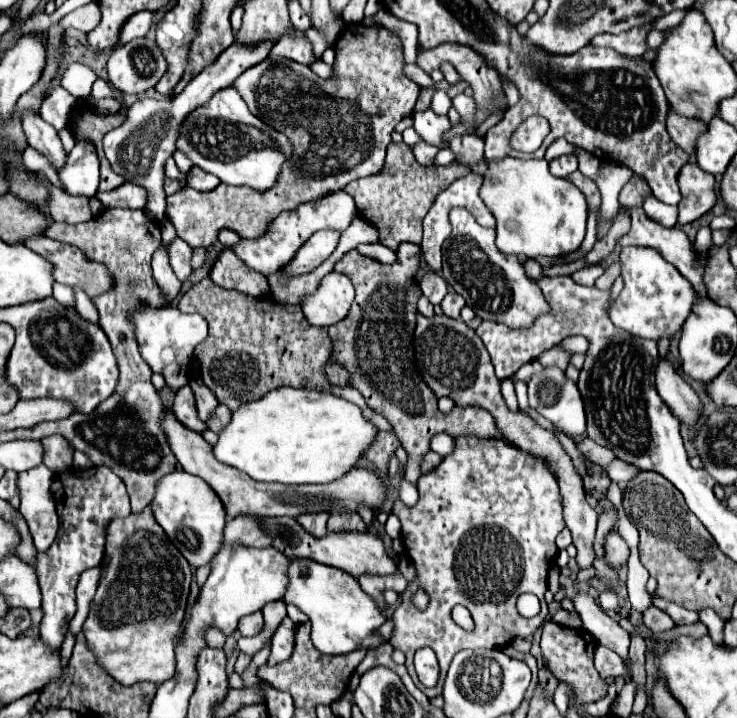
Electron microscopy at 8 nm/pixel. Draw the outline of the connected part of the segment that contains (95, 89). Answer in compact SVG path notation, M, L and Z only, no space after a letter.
M98 78L98 80L94 82L94 86L92 86L92 96L94 96L96 100L116 98L116 94L114 94L112 86L110 86L110 84L108 84L108 80L104 80L104 78Z

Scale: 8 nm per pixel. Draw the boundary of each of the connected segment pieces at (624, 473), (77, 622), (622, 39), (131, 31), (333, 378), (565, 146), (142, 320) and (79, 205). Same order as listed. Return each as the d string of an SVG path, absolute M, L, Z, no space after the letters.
M612 460L606 468L604 468L606 476L612 480L612 482L628 482L634 478L636 472L636 466L628 466L626 462L620 462L620 460Z
M92 568L92 570L86 570L82 576L80 576L80 582L78 582L78 588L76 588L76 596L78 596L78 610L70 622L70 630L72 634L76 636L78 630L82 628L86 616L88 616L88 608L90 608L90 602L94 598L94 592L96 592L96 586L98 586L98 578L100 578L100 568Z
M650 24L646 26L638 26L632 28L624 34L600 34L596 38L592 38L592 46L604 46L604 48L612 48L624 56L630 58L638 58L646 52L646 34L650 32Z
M140 12L134 14L134 18L128 18L128 26L120 30L120 42L130 42L134 38L144 38L154 22L154 12Z
M328 360L328 362L326 362L324 374L326 374L326 378L328 378L328 382L330 382L332 386L340 386L340 388L352 386L352 384L350 384L350 372L348 372L346 368L342 368L336 360Z
M558 138L558 140L554 140L554 142L548 146L544 158L550 162L550 160L554 160L556 156L562 156L562 154L576 154L576 146L570 144L570 142L566 142L566 140L562 140L562 138Z
M138 302L130 310L130 320L134 324L134 334L136 334L136 342L140 346L140 354L146 360L146 364L152 368L152 372L162 374L166 378L166 384L174 392L180 386L188 384L188 380L190 380L188 360L190 360L196 344L208 336L206 320L200 314L184 314L172 306L158 310L144 302Z
M52 186L52 202L48 202L48 206L50 206L52 218L56 222L80 224L80 222L88 222L92 218L88 198L70 196L58 186Z

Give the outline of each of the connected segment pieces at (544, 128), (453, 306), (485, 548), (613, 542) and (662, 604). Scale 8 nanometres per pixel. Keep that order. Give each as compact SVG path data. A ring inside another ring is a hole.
M530 116L528 120L524 120L512 134L510 138L510 146L512 150L520 150L520 152L534 152L542 140L548 134L548 122L546 118L540 116Z
M450 290L448 294L446 294L446 298L440 302L440 306L442 306L442 312L446 314L446 316L450 316L450 318L460 318L460 310L462 310L462 306L464 306L466 302L464 302L464 298L460 296L460 294L456 294L454 290Z
M456 438L454 454L444 458L432 472L418 478L418 492L420 500L416 506L408 508L400 500L396 500L392 506L392 512L402 522L402 544L408 558L416 566L416 578L400 594L400 604L392 614L394 634L390 638L390 644L392 648L398 648L406 654L406 668L414 684L428 698L436 698L442 690L448 664L456 652L464 648L504 648L516 638L528 638L544 624L544 618L548 614L548 606L544 602L544 592L548 590L546 578L558 552L554 540L564 528L564 518L560 510L560 492L556 478L548 472L544 462L532 458L532 454L524 454L516 446L508 446L506 442L496 440ZM416 588L424 588L430 594L430 604L424 612L416 610L410 602L410 596L416 592ZM522 592L532 592L540 598L542 610L538 616L522 618L518 614L516 598ZM456 604L462 604L470 610L476 622L474 634L468 634L454 624L450 612ZM424 646L430 646L440 662L440 678L434 688L424 688L424 684L420 684L412 664L414 652Z
M610 532L610 534L606 536L604 548L606 548L606 556L604 556L604 558L606 558L606 564L608 564L608 566L620 566L622 562L628 560L628 554L630 554L628 544L626 544L618 534Z
M652 594L652 604L656 608L664 610L668 616L672 616L672 620L676 624L694 624L694 622L698 622L698 614L696 612L690 612L690 610L682 608L680 604L674 604L670 600L664 600L664 598L656 596L656 594Z

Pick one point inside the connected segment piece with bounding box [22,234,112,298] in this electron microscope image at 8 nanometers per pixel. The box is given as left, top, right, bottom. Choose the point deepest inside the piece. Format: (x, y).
(69, 266)

